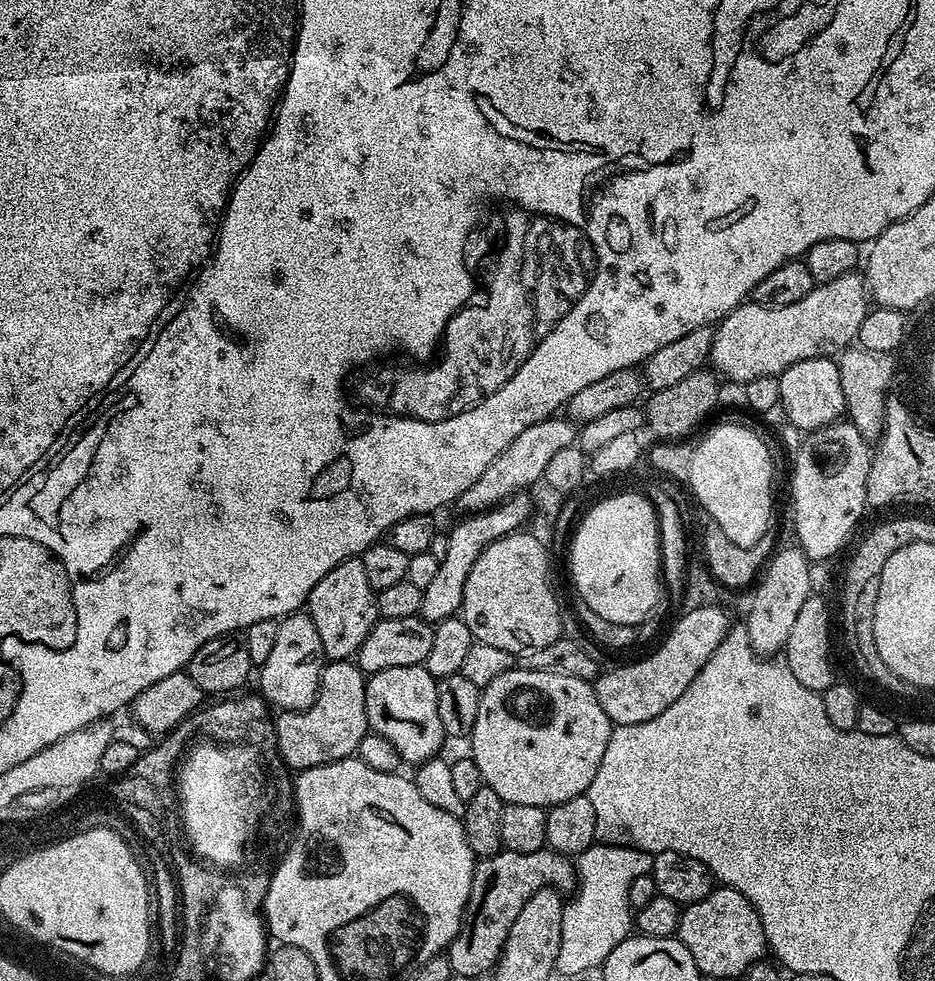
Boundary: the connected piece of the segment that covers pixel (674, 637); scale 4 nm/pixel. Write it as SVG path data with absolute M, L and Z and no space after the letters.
M720 606L690 610L681 617L669 630L668 637L661 642L657 652L650 653L645 660L636 660L609 672L608 669L601 671L596 677L596 697L613 725L650 722L650 718L658 718L666 706L678 702L678 698L682 698L682 690L694 682L698 670L702 670L710 654L718 650L718 642L726 638L730 627L730 619Z

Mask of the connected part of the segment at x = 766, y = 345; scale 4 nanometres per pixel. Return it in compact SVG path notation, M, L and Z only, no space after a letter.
M856 272L842 274L842 278L834 278L834 282L817 284L806 298L790 306L767 308L751 302L742 303L715 325L711 367L723 379L725 376L728 380L737 380L737 385L742 386L753 378L779 376L799 360L839 357L856 340L858 326L862 326L862 318L866 318L869 307L864 277Z

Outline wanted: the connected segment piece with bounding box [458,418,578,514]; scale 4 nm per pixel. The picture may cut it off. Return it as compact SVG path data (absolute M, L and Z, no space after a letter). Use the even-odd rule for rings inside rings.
M549 418L534 426L526 426L526 430L522 430L522 434L518 434L518 438L514 438L514 442L510 442L510 446L506 446L506 450L502 450L502 454L498 454L498 458L494 458L490 466L486 466L482 478L478 478L478 482L474 482L470 490L462 493L458 501L461 513L485 512L487 508L493 508L511 496L528 490L524 488L530 487L531 484L539 485L554 454L558 453L558 450L575 445L577 440L577 425L567 418Z

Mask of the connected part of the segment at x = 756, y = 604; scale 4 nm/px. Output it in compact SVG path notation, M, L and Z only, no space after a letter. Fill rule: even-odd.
M799 547L784 548L775 553L767 561L758 583L755 585L756 593L752 596L752 605L748 608L746 631L748 643L751 644L758 656L765 658L779 653L783 649L790 630L798 618L798 610L802 610L802 602L813 595L812 572L810 561Z

